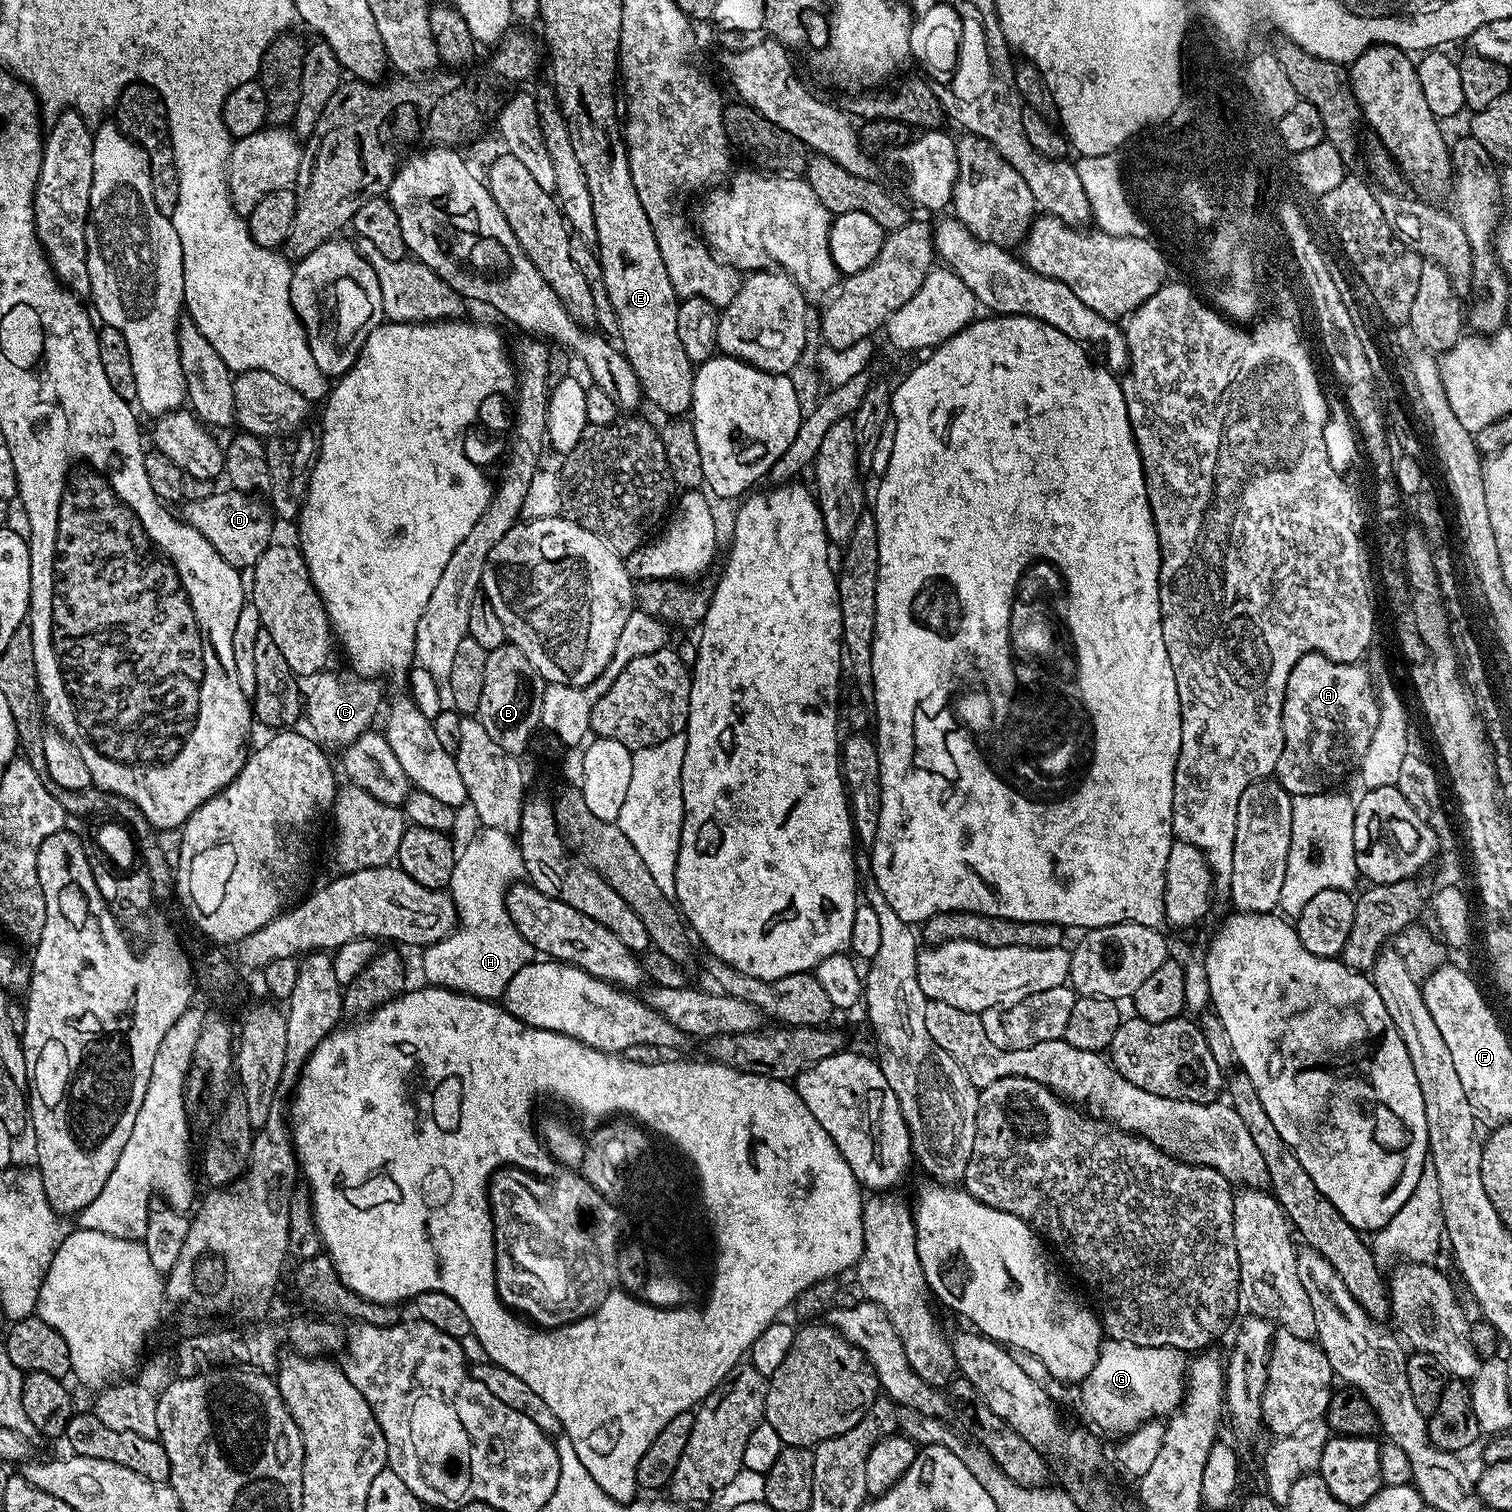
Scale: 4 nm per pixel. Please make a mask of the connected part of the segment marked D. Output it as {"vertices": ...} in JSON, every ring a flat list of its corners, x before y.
{"vertices":[[216,490,204,500,194,500,183,505,183,519,202,529,208,541,218,550,218,554,230,566,241,570,251,569,253,564,262,558,262,554,267,550,269,544,273,543,272,520,274,513,267,503,264,504,256,494,238,492,235,490]]}

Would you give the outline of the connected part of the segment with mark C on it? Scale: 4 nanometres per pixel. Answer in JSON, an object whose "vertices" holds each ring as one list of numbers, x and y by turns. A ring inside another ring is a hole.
{"vertices":[[325,670,311,681,312,689,306,692,306,720,308,716,311,735,325,749,343,750,373,727,372,719,380,708,380,684,376,678,339,676,332,671]]}

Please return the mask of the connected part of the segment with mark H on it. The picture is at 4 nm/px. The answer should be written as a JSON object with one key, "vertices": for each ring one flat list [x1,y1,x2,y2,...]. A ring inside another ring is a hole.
{"vertices":[[482,826,478,830,466,846,461,847,448,887,449,896,455,903,458,925,452,934,423,949,424,976,433,987,449,988,480,1000,495,1001,503,997,514,974,535,959,536,951,518,933,507,906,508,889,525,877,519,841,511,833,493,827]]}

